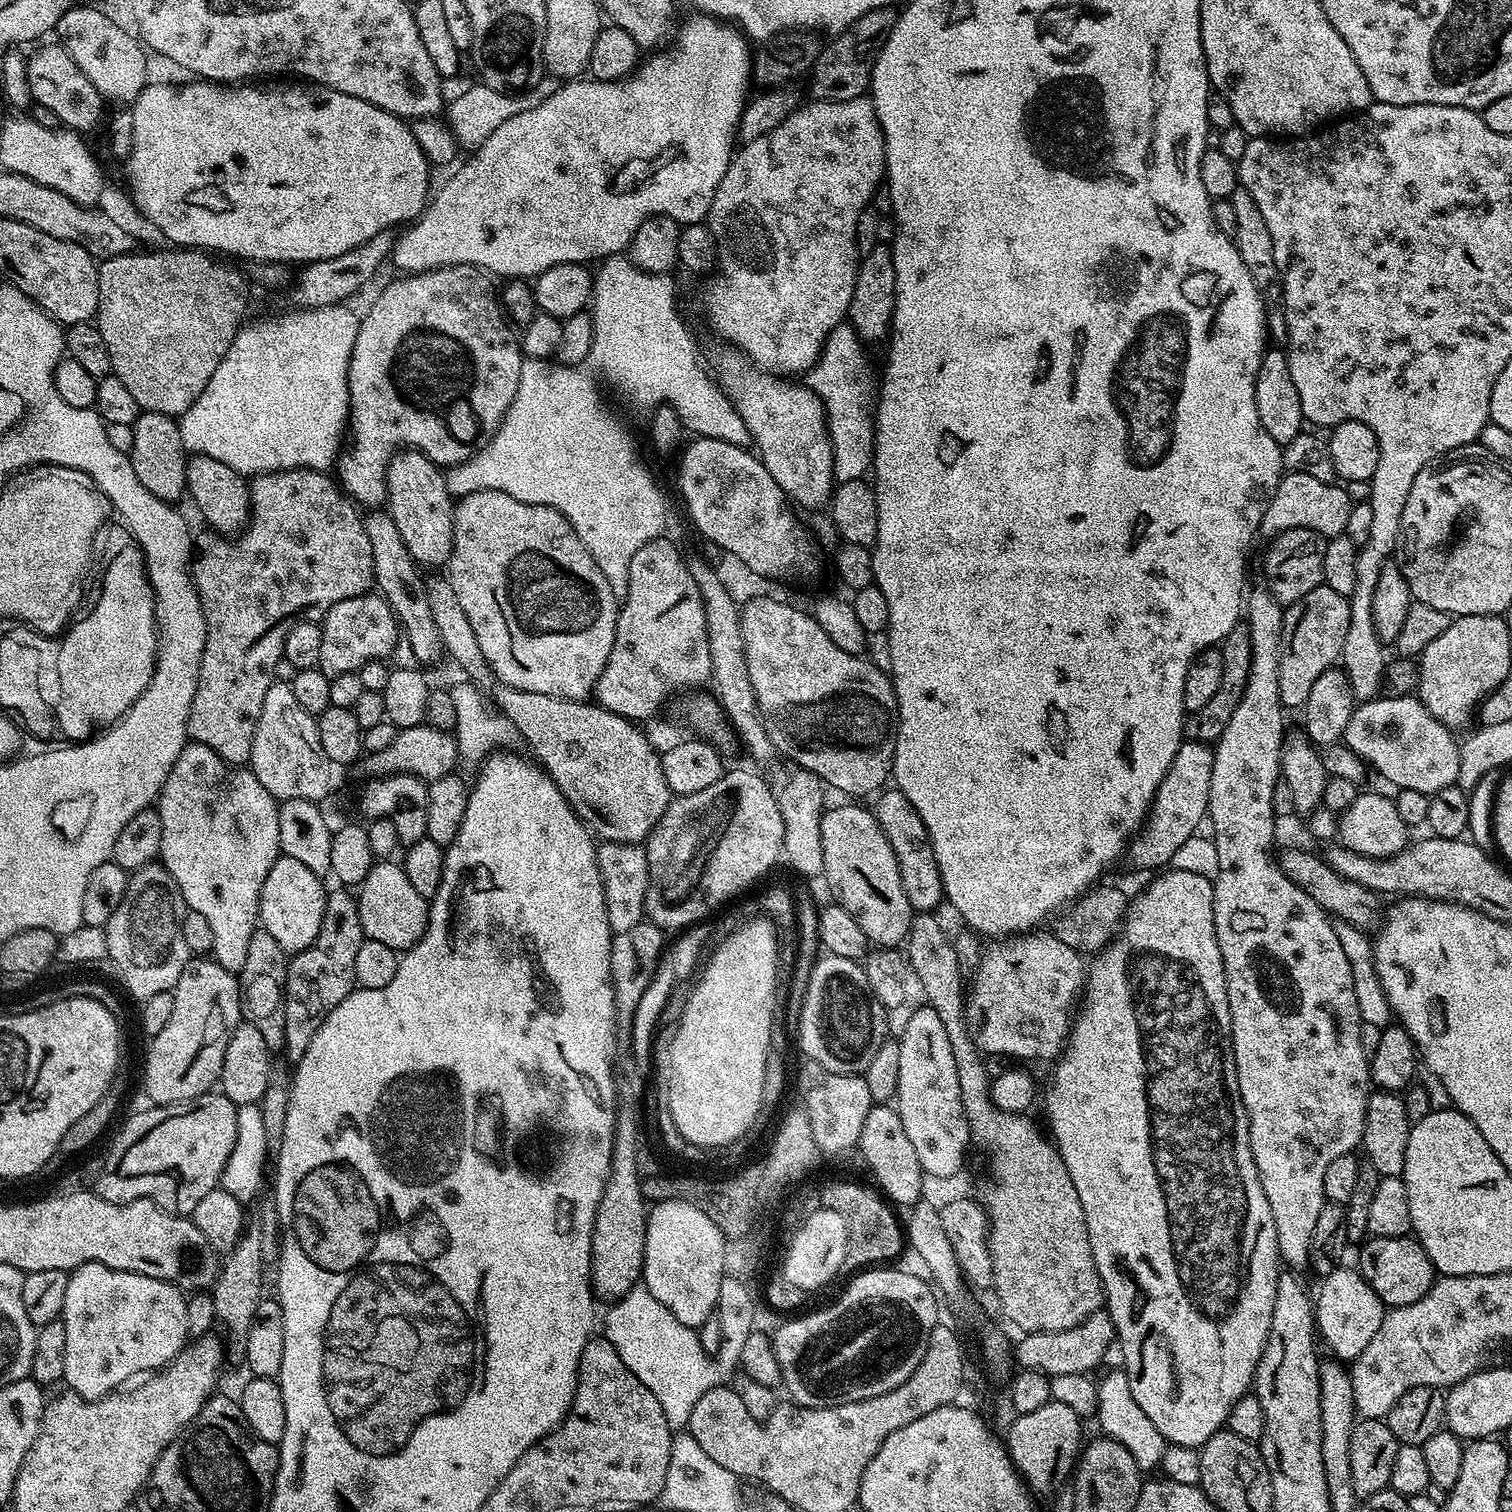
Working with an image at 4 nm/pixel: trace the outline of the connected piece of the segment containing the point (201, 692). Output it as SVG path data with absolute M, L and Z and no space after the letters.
M292 468L289 472L267 472L257 475L250 484L252 514L248 521L248 527L235 539L225 538L211 530L204 530L201 536L199 533L195 537L192 581L196 584L198 598L202 602L202 610L206 618L206 646L200 663L198 690L194 690L194 702L190 706L188 738L189 741L202 746L210 746L210 750L214 750L214 754L218 754L218 758L222 758L227 764L244 766L252 759L254 730L258 718L262 714L262 701L266 698L266 690L270 690L270 686L274 682L275 666L280 659L284 658L284 643L290 630L294 630L294 626L307 620L323 621L325 614L335 604L348 598L363 596L373 587L372 551L370 550L370 542L364 537L363 531L356 527L347 532L342 525L332 524L332 495L338 492L338 488L333 477L332 480L330 477L331 475L315 472L313 468Z

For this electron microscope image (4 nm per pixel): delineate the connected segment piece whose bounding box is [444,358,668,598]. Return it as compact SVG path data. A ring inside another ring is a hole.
M525 359L518 394L496 437L467 463L449 467L444 481L453 498L498 490L510 494L510 498L518 498L518 502L558 509L576 531L584 548L590 550L598 570L602 570L606 582L610 582L610 590L617 598L623 598L628 594L630 561L634 554L651 540L665 535L668 500L643 458L636 453L631 434L606 409L600 408L600 392L595 382L580 371L584 370L559 362Z

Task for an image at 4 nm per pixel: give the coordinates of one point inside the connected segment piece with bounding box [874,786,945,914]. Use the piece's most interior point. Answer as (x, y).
(903, 826)

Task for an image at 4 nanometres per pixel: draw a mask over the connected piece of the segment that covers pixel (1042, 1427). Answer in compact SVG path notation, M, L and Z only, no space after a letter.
M1050 1399L1046 1406L1033 1410L1030 1414L1022 1414L1013 1419L1013 1424L1008 1428L1006 1447L1008 1457L1033 1493L1056 1492L1061 1485L1071 1477L1077 1459L1082 1451L1080 1440L1080 1424L1082 1417L1074 1414L1070 1406Z

